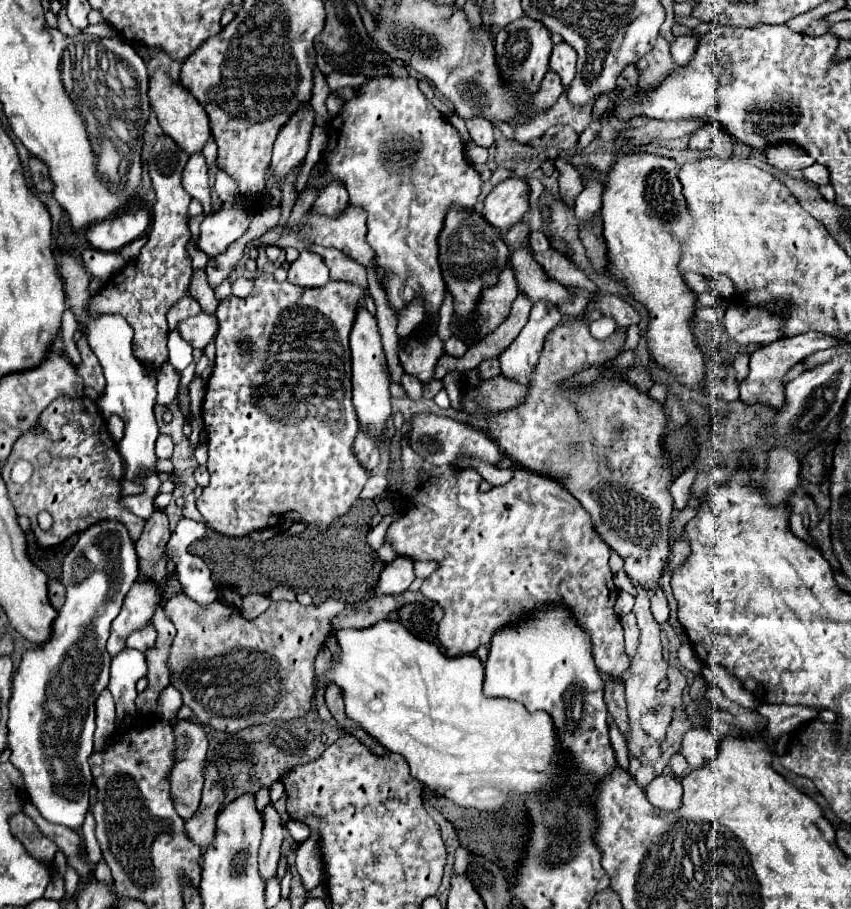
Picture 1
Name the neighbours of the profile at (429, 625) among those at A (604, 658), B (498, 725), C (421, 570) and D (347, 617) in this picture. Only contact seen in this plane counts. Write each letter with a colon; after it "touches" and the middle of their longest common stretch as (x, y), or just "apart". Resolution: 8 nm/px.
A: touches (436, 633)
B: touches (410, 631)
C: apart
D: touches (397, 609)

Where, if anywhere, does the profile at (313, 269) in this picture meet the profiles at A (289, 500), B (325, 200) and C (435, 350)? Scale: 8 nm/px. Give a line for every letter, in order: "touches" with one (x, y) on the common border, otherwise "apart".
A: touches (307, 287)
B: apart
C: apart

